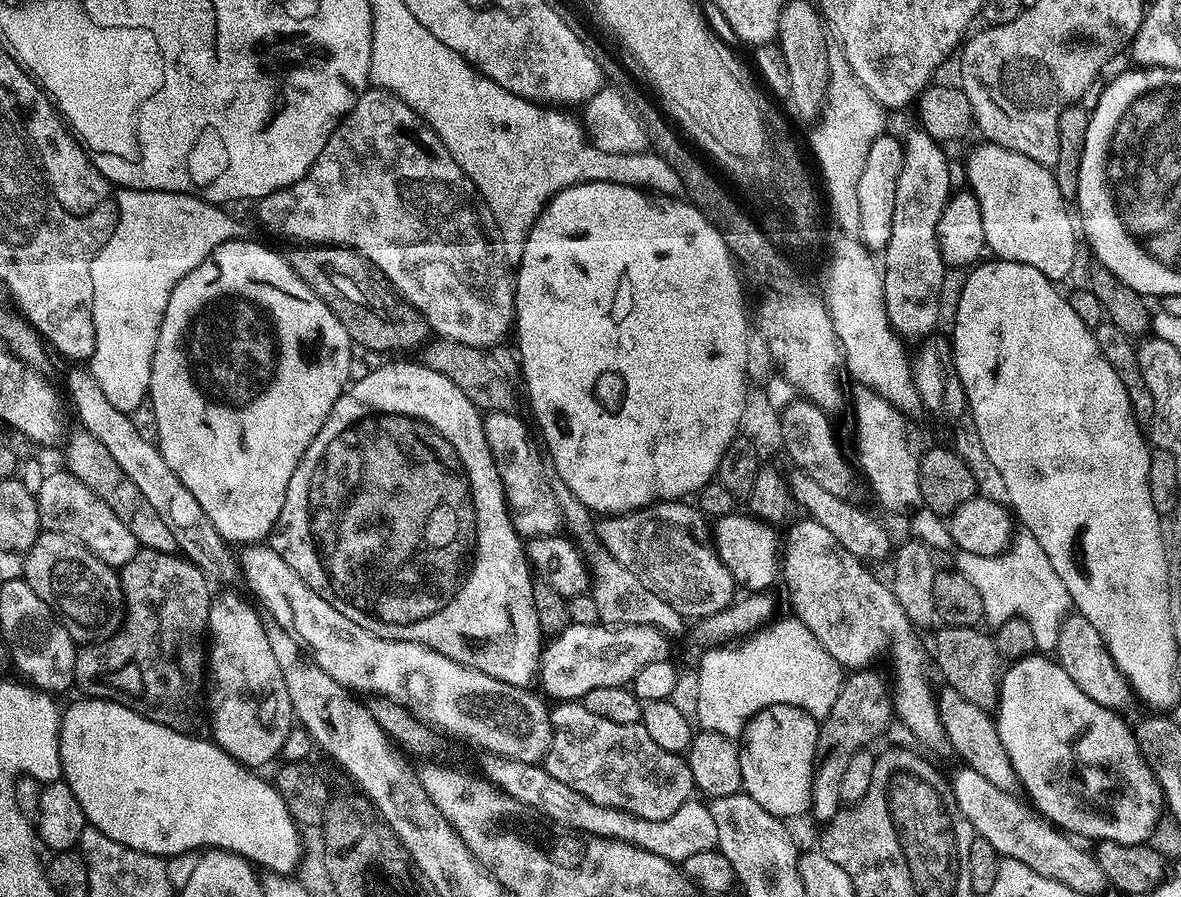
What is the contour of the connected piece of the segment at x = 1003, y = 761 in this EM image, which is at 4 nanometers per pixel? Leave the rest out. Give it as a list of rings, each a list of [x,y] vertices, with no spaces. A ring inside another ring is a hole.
[[[944,686],[939,690],[936,699],[936,710],[940,715],[942,726],[946,730],[948,748],[956,751],[961,756],[963,763],[969,768],[978,770],[986,782],[994,782],[1002,790],[1015,793],[1018,781],[1014,770],[1010,766],[1010,758],[1006,754],[1006,748],[1002,746],[1002,740],[998,738],[995,719],[985,709],[974,706],[974,702],[966,702],[958,690]]]

